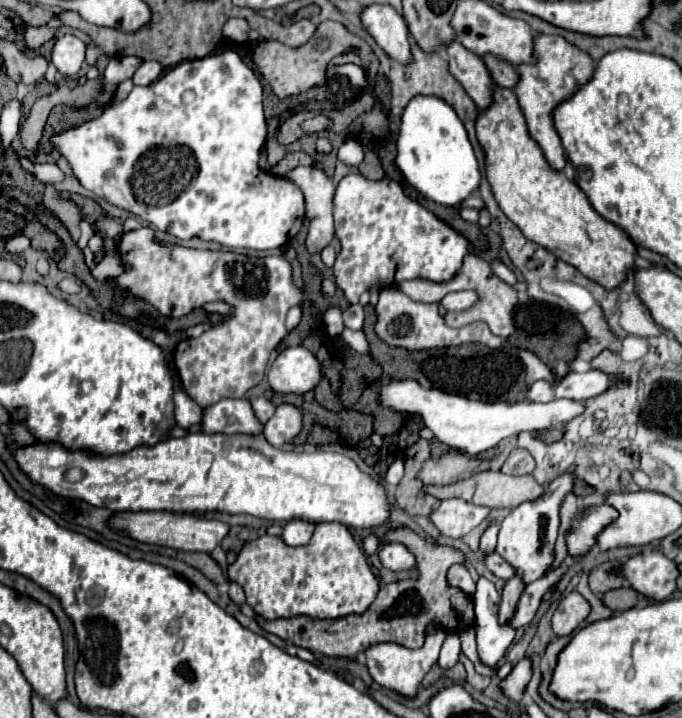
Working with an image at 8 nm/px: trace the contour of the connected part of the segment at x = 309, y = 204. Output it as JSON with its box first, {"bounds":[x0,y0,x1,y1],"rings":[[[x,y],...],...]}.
{"bounds":[284,167,336,253],"rings":[[[294,167],[284,177],[296,183],[306,199],[306,217],[310,219],[310,229],[306,237],[308,253],[320,253],[334,237],[332,223],[332,197],[336,183],[320,167]]]}

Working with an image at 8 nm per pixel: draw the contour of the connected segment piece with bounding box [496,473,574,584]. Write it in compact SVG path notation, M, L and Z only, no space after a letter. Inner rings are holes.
M572 473L556 477L546 487L542 497L520 503L516 509L512 509L504 517L500 525L496 553L516 569L525 584L544 577L554 563L554 545L556 545L558 529L560 529L560 505L564 497L572 491L572 481L574 481Z

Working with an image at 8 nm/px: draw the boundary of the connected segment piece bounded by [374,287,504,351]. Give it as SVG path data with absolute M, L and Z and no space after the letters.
M384 287L380 291L380 299L374 307L376 311L376 335L394 347L404 347L404 349L434 349L434 347L452 347L452 345L462 345L462 343L484 343L490 349L498 349L502 345L502 337L494 337L490 329L484 323L474 323L462 329L452 329L444 323L442 315L438 313L438 305L434 303L418 303L412 301L408 295L402 295L400 289L396 287Z

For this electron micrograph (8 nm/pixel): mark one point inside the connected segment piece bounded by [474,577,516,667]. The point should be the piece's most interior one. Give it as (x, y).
(493, 639)

